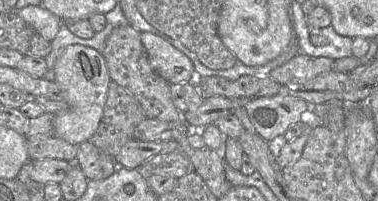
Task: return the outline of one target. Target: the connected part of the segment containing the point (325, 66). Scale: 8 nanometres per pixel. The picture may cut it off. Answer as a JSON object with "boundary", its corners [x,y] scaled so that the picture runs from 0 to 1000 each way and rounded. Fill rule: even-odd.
{"boundary":[[[791,264],[714,358],[714,383],[741,423],[799,413],[878,348],[878,294]]]}

